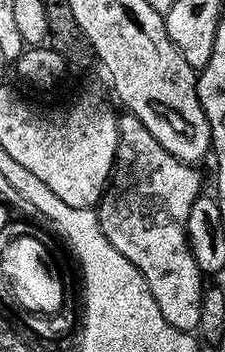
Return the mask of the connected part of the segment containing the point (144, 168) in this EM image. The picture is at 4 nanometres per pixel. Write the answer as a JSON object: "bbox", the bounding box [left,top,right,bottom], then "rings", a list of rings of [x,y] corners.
{"bbox":[97,115,205,333],"rings":[[[130,115],[119,117],[119,146],[115,156],[115,168],[111,171],[111,179],[103,191],[103,198],[99,201],[97,212],[101,231],[105,231],[105,239],[141,271],[147,281],[153,299],[157,299],[157,307],[161,307],[161,315],[173,327],[191,333],[198,330],[201,319],[201,299],[205,288],[205,275],[193,257],[191,244],[187,238],[187,224],[189,223],[189,209],[201,195],[199,189],[203,181],[199,178],[198,168],[188,162],[177,159],[149,135],[149,127],[141,123],[141,119]]]}

